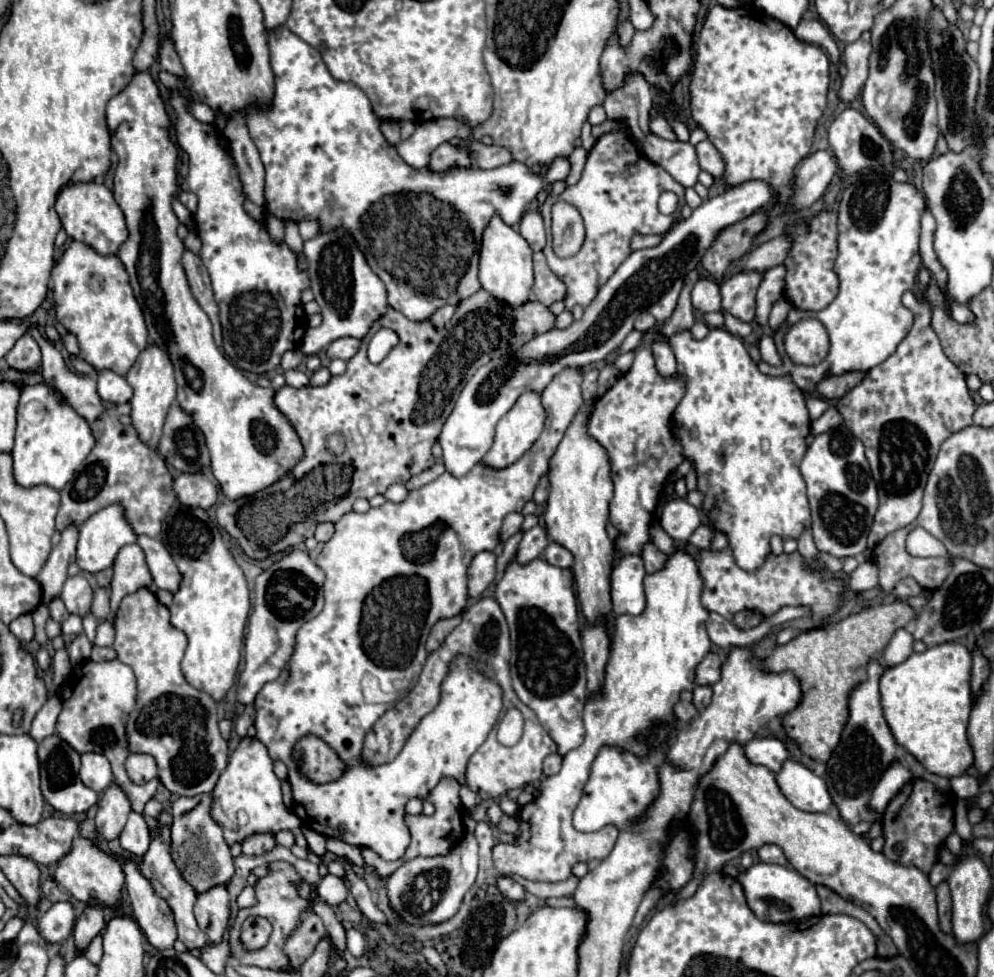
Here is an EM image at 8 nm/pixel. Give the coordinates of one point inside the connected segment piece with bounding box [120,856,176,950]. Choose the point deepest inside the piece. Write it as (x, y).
(155, 918)

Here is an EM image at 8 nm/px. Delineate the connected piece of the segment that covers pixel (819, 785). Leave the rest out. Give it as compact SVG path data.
M788 758L782 764L782 770L776 772L776 782L780 792L800 810L826 812L832 806L826 782L796 760Z

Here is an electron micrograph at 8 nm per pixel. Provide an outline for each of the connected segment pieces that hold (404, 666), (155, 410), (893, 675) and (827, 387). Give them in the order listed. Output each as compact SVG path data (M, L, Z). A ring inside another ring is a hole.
M564 368L558 376L554 376L554 380L544 388L542 392L542 404L544 404L544 410L546 410L546 424L544 424L544 432L540 434L540 438L532 444L532 448L520 458L516 460L514 464L510 464L508 468L490 468L490 466L484 466L484 464L476 464L466 476L462 478L456 478L456 476L450 476L450 472L444 472L442 476L438 476L436 480L432 480L430 484L418 488L418 490L412 490L408 492L406 500L404 502L386 502L384 506L380 508L370 508L368 512L364 514L358 514L358 512L348 512L344 514L338 522L336 522L336 532L334 536L324 544L320 556L316 558L316 564L326 572L326 582L324 582L324 596L326 596L326 604L324 604L324 610L314 618L314 620L308 620L296 634L296 648L294 648L294 654L290 656L288 664L286 664L286 670L288 672L282 672L278 676L278 680L274 682L268 682L264 684L264 688L258 692L256 696L256 702L254 702L254 710L256 710L256 720L254 720L254 726L256 726L256 738L260 742L264 742L264 746L268 748L272 760L282 760L286 766L288 766L288 780L292 784L292 796L294 796L294 814L302 820L304 826L312 828L314 832L326 836L326 838L338 838L338 840L344 840L348 844L354 844L354 846L360 846L360 848L372 848L378 856L382 856L384 860L398 860L404 856L406 848L410 846L410 830L406 828L404 824L404 806L410 798L420 798L420 800L426 800L428 798L428 792L446 776L452 776L456 778L462 786L466 786L466 764L470 760L470 756L478 750L478 746L486 740L488 732L492 730L492 726L496 724L498 720L498 714L500 714L500 708L502 708L502 690L498 684L494 684L490 678L478 674L474 670L474 666L470 664L470 660L458 656L458 664L450 670L446 682L444 682L444 688L442 688L442 702L438 704L434 712L426 715L423 720L420 720L420 726L416 726L416 730L410 734L410 738L406 740L404 748L400 750L400 754L388 762L388 764L378 764L378 766L368 766L364 764L362 760L362 744L364 744L364 738L366 738L366 732L368 732L375 722L389 709L390 702L366 702L364 700L364 688L362 688L362 678L366 676L366 672L374 674L378 680L380 680L380 688L384 688L384 692L396 692L396 694L406 694L412 686L412 682L420 676L422 672L422 666L426 662L426 638L430 634L430 628L442 620L442 618L452 618L456 614L460 614L468 602L468 592L466 592L466 570L470 566L470 560L482 552L482 550L494 550L496 544L500 542L500 526L502 526L502 520L508 512L520 512L522 506L526 504L526 500L532 498L534 494L534 488L540 480L540 476L548 470L550 466L550 456L556 452L566 428L570 426L570 422L574 420L578 408L582 406L582 378L584 378L584 370L582 368ZM404 538L426 538L426 540L414 540L410 544L404 544L408 552L412 552L412 556L416 558L408 558L408 554L404 554L402 546L400 546L400 540ZM308 734L314 734L318 738L322 738L330 748L334 748L338 752L338 758L346 764L346 770L344 770L344 776L340 776L338 780L334 782L326 782L326 784L314 784L310 778L306 778L302 772L298 772L298 766L294 764L294 746L296 746L296 740L308 736Z
M148 344L146 350L138 356L136 364L126 374L126 380L134 390L134 396L130 400L132 424L140 436L140 440L146 442L150 448L156 448L158 440L162 436L166 412L168 412L170 404L176 400L174 366L170 364L170 356L166 356L166 348L158 348L158 344Z
M946 642L922 654L914 652L902 664L888 668L880 678L884 718L896 742L914 754L932 774L954 778L974 764L974 752L970 752L966 736L972 708L970 672L972 654L968 648L958 642Z
M844 372L840 376L826 376L818 384L816 390L820 392L820 396L826 396L828 400L842 398L846 392L850 392L854 386L858 386L864 376L866 376L866 372Z

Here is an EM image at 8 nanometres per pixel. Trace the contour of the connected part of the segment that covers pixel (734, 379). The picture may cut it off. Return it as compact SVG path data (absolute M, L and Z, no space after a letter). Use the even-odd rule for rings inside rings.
M712 328L708 332L708 336L704 340L694 340L690 336L690 332L680 332L676 336L670 338L670 346L676 354L678 360L678 374L682 374L686 378L686 394L682 398L682 402L678 404L676 412L674 412L674 432L678 434L682 448L684 448L684 456L686 460L694 462L696 472L698 472L698 490L704 492L704 518L720 532L724 532L728 536L728 544L730 550L734 554L736 564L746 570L746 572L754 572L758 568L762 568L762 564L766 562L766 556L770 554L770 538L772 536L780 536L782 540L798 540L798 536L802 534L802 528L810 528L810 504L806 500L806 484L802 480L800 474L800 462L802 456L806 452L806 436L810 432L810 418L808 418L808 408L804 402L804 394L802 390L788 378L788 376L780 376L780 378L772 378L766 376L762 372L758 372L758 366L752 362L752 358L748 356L748 350L744 346L742 340L738 340L738 336L730 334L724 328Z

